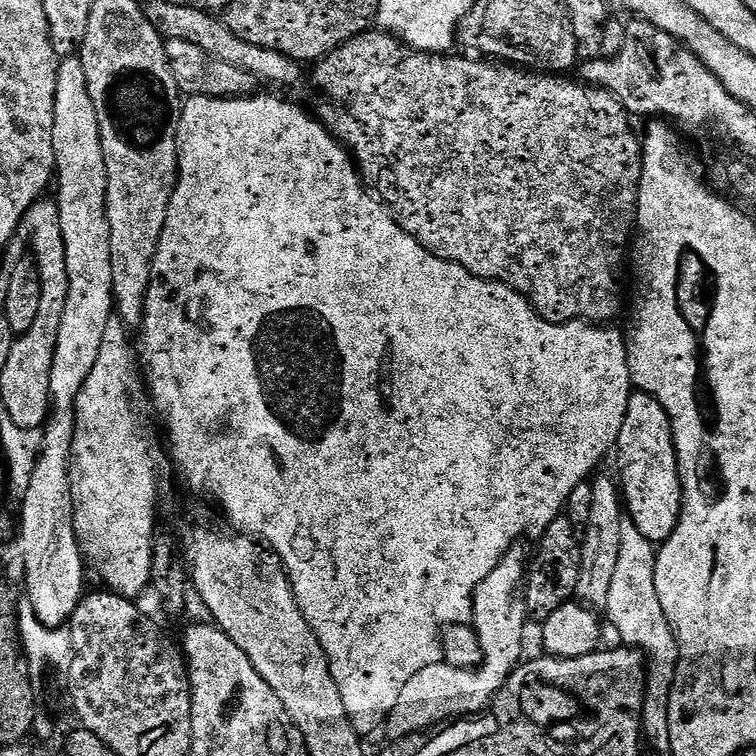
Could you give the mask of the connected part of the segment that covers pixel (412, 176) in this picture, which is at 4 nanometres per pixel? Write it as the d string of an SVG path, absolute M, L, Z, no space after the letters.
M369 30L350 38L315 65L316 73L312 80L324 91L325 100L318 111L319 119L348 149L365 181L385 180L392 184L392 188L385 190L383 199L392 209L396 221L426 250L438 258L461 264L468 272L484 280L508 284L515 292L524 295L546 320L612 322L620 312L620 303L626 300L624 272L620 267L626 264L630 241L634 236L640 171L644 161L642 140L632 133L633 121L627 110L605 88L594 88L575 79L568 80L572 78L560 74L537 74L500 62L485 62L480 58L467 60L464 56L452 55L417 52L391 32L383 30Z

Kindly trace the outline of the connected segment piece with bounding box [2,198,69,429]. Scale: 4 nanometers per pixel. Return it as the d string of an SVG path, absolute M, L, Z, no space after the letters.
M41 198L30 206L30 210L24 216L22 225L23 235L28 235L32 239L32 248L36 251L36 256L40 260L38 271L46 285L43 290L42 306L39 308L38 318L34 326L28 333L27 340L32 349L38 353L45 354L38 362L38 368L32 364L27 366L22 362L22 352L12 352L11 358L4 365L4 371L9 384L2 388L2 398L4 400L3 409L5 413L15 412L15 417L20 422L20 426L29 429L42 428L47 421L51 403L51 361L55 356L58 330L61 328L61 316L65 310L65 301L68 298L69 280L67 264L64 261L64 238L62 236L62 226L60 225L60 206L55 199Z

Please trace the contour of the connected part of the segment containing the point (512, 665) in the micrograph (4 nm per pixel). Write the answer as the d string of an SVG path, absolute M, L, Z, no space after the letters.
M514 546L500 559L498 566L490 572L487 578L476 587L476 593L472 599L472 619L484 651L483 664L476 668L459 668L441 662L434 666L426 666L426 670L418 670L418 674L414 674L414 678L410 678L410 682L406 682L406 686L402 689L402 694L398 698L398 703L394 705L394 710L390 710L388 715L386 729L388 728L392 738L414 736L423 733L425 731L423 728L428 728L431 724L440 726L453 718L468 718L487 709L488 705L492 703L492 699L500 693L502 686L525 655L523 652L526 600L522 595L525 584L526 560L524 564L524 552L520 549L520 546Z

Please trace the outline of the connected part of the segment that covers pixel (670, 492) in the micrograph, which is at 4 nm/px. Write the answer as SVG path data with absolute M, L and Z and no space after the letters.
M633 391L626 422L614 456L620 459L618 484L630 520L649 539L659 546L674 534L684 505L684 488L680 485L680 467L672 437L672 423L666 410L649 392Z

